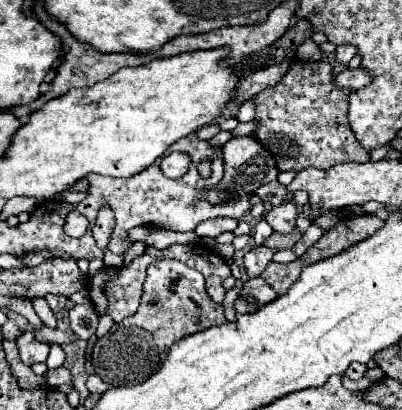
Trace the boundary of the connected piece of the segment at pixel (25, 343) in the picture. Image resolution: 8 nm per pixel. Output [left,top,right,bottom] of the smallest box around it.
[17,332,49,366]

